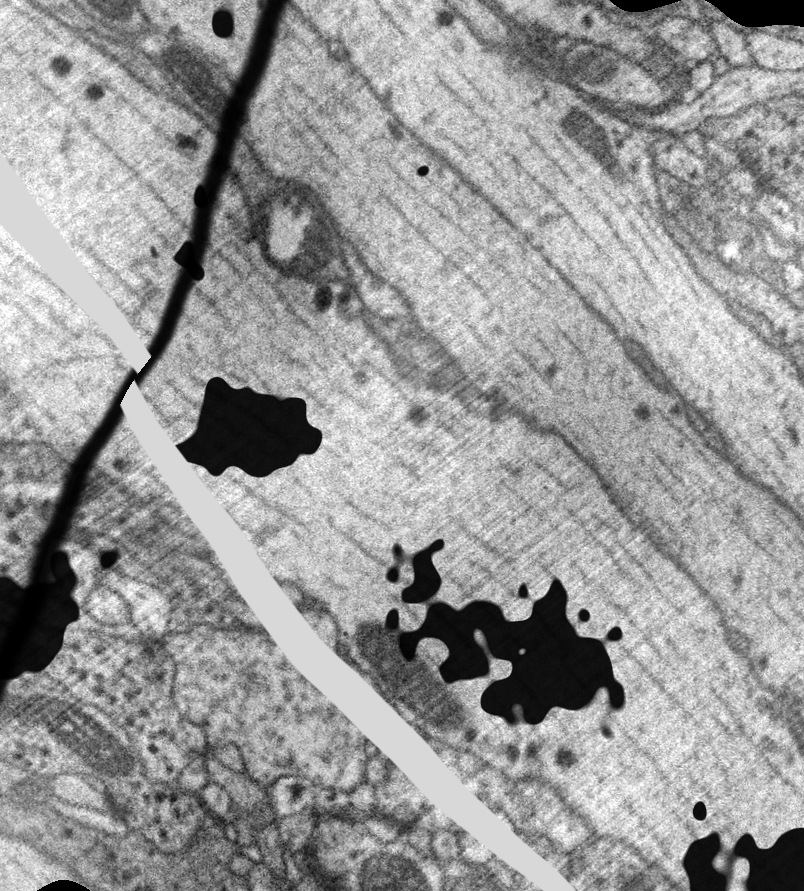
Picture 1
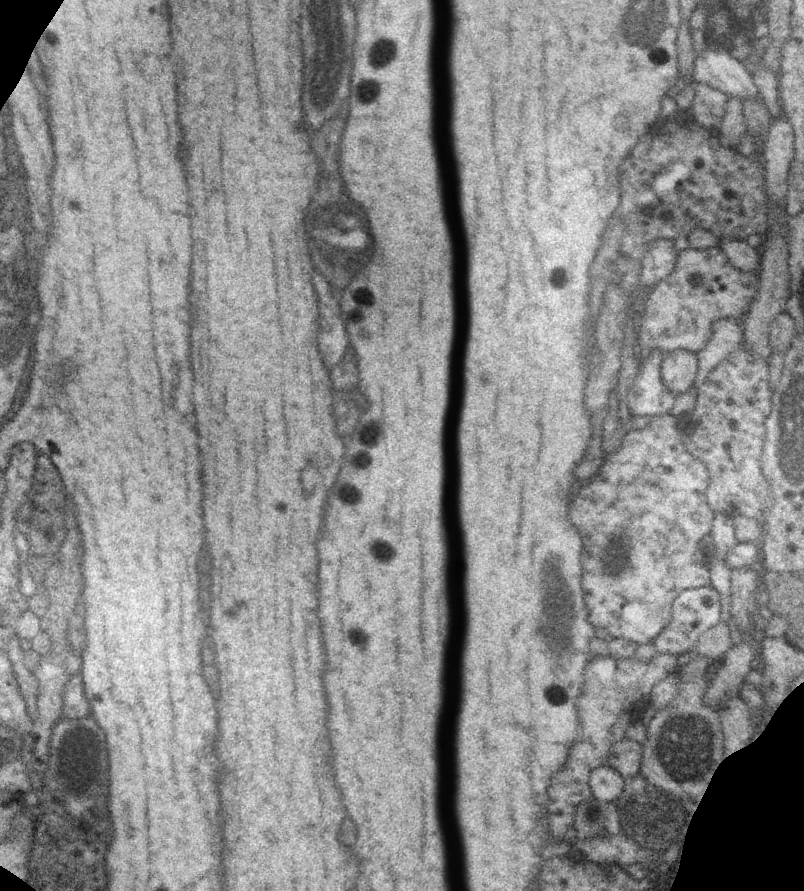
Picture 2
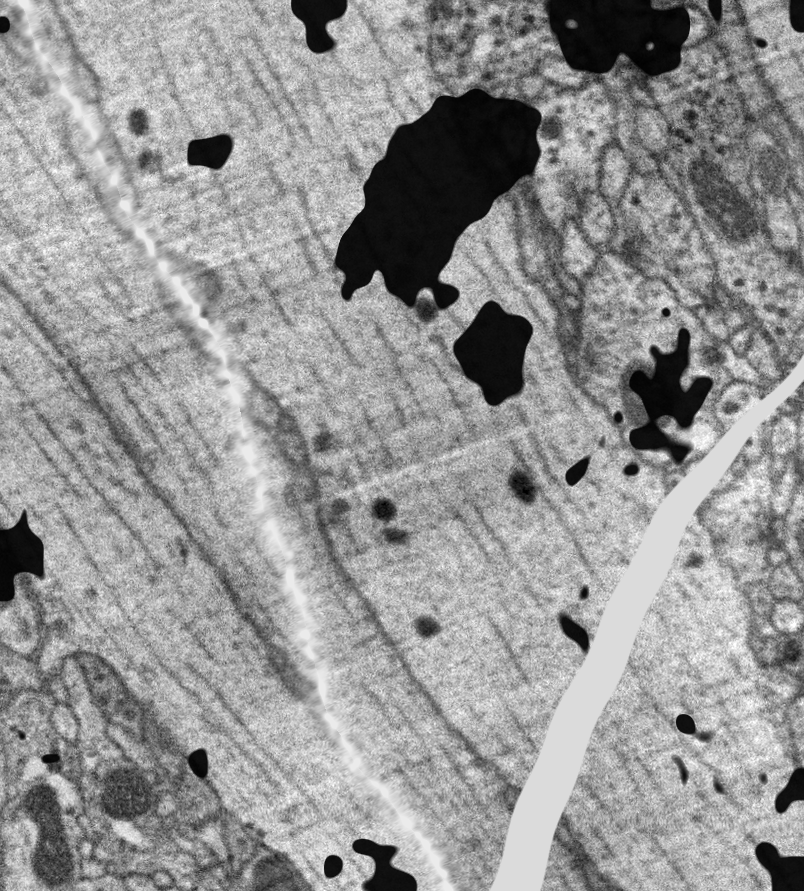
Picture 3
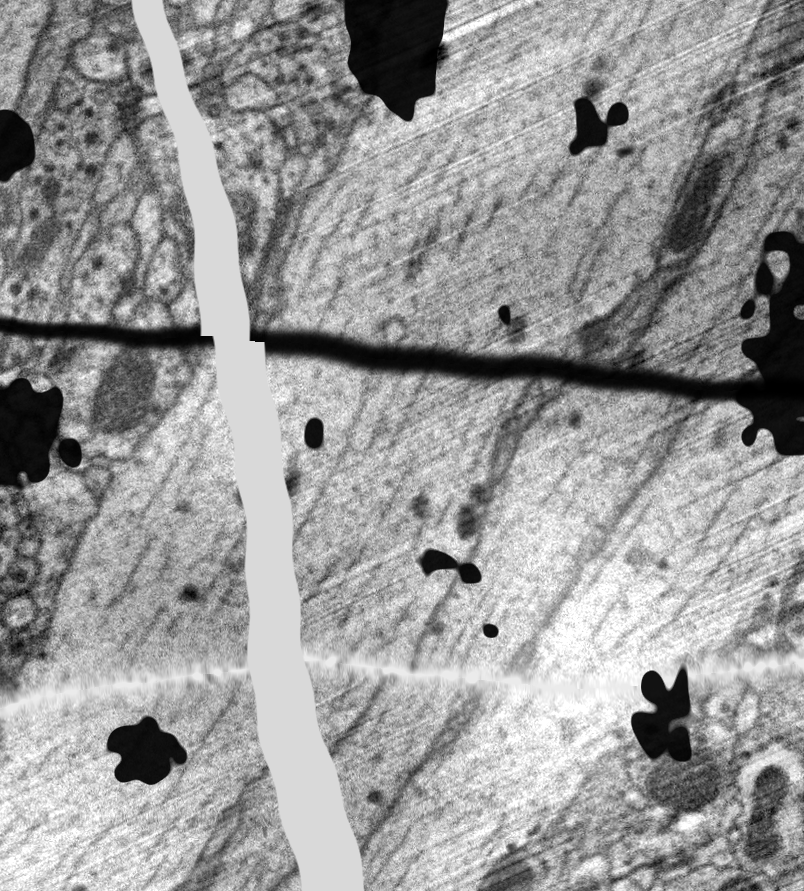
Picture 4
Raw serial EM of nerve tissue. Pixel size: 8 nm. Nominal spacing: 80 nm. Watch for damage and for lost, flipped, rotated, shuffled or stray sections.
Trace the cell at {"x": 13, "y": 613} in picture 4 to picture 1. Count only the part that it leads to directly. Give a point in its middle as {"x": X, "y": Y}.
{"x": 476, "y": 848}

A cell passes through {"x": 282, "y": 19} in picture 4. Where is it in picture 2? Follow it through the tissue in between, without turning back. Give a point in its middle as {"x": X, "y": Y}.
{"x": 734, "y": 127}

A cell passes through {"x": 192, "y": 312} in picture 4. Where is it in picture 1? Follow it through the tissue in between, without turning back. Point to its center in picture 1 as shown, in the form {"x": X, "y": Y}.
{"x": 150, "y": 609}

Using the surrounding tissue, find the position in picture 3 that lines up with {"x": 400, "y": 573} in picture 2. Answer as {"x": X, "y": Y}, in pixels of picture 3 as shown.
{"x": 425, "y": 549}

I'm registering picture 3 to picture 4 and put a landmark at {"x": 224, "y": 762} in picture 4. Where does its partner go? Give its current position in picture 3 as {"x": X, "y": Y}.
{"x": 522, "y": 746}

